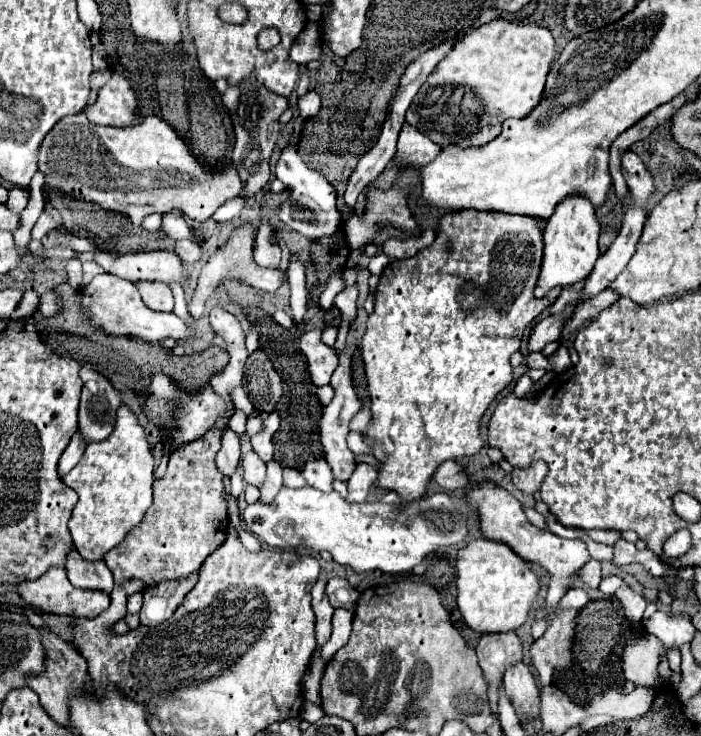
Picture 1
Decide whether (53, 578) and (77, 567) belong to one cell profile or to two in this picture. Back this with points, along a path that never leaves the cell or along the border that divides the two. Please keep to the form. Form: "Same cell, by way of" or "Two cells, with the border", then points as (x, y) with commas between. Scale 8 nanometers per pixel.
Two cells, with the border (66, 568), (68, 579), (70, 580), (70, 583), (74, 585), (74, 587), (89, 589), (92, 591), (99, 591), (110, 595)

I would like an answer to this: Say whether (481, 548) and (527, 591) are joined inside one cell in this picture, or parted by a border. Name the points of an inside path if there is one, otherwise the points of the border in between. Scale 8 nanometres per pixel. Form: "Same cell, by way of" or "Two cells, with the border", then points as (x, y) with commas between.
Same cell, by way of (501, 571)

